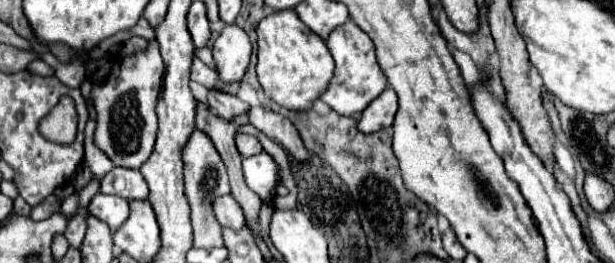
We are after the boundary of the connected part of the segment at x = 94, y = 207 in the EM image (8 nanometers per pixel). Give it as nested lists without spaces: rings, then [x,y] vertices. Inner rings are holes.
[[[98,192],[90,206],[88,206],[90,214],[94,214],[96,218],[100,218],[102,222],[106,222],[110,226],[110,230],[114,232],[130,214],[128,208],[128,200],[126,198],[116,198],[116,196],[106,196],[102,192]]]

